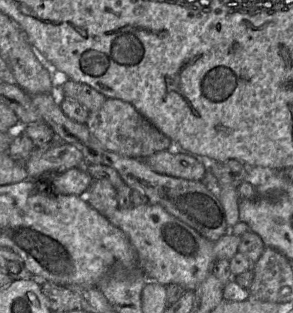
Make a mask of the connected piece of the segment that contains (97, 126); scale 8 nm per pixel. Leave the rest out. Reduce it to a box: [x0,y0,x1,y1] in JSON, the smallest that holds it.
[85,98,173,159]

